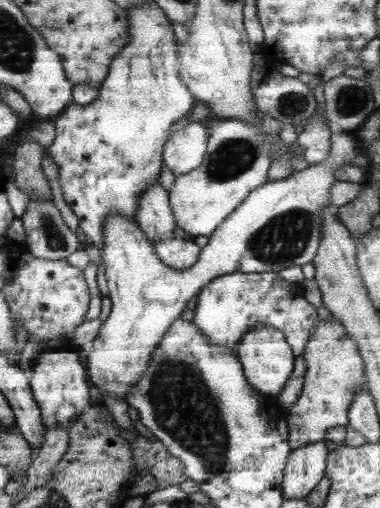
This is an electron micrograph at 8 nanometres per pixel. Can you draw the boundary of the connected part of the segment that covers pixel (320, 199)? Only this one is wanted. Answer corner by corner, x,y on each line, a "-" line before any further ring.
330,125
331,147
325,160
315,165
301,164
301,173
278,181
265,183
248,195
248,199
216,229
210,237
209,245
202,249
200,260
191,269
175,269
169,267
157,255
155,247
149,242
137,221
124,214
110,213
105,224
105,250
102,257
106,263
107,284
112,308
108,318
101,325
93,343
85,349
84,360
87,365
89,381
92,386
105,395
116,395
126,400
129,390
137,386
145,372
149,369
154,351
162,344
165,334
172,325
185,313
187,303
198,297
206,285
217,277
231,273
265,273
277,272
293,265
309,264
316,256
320,246
322,226
322,209
331,207
330,189
336,184
333,170
348,165
354,155
359,155
361,146
353,133
343,132
337,126

